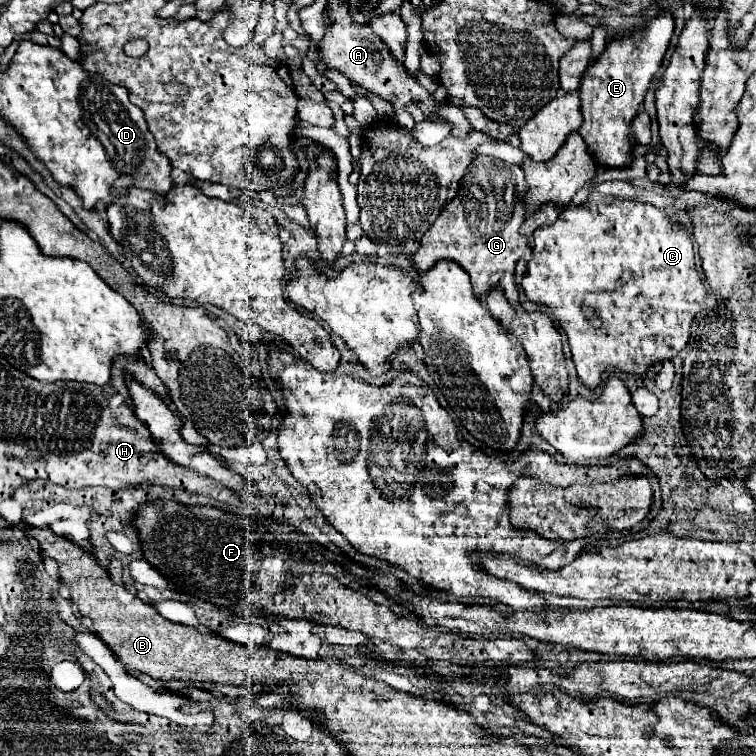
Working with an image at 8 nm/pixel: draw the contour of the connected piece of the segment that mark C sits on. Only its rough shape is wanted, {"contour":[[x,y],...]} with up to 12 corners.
{"contour":[[652,204],[566,208],[520,282],[578,378],[644,376],[714,306]]}

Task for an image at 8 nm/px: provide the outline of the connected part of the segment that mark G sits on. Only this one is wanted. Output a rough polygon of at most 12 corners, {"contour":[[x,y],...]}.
{"contour":[[480,156],[414,254],[450,258],[478,298],[530,250],[520,166]]}

